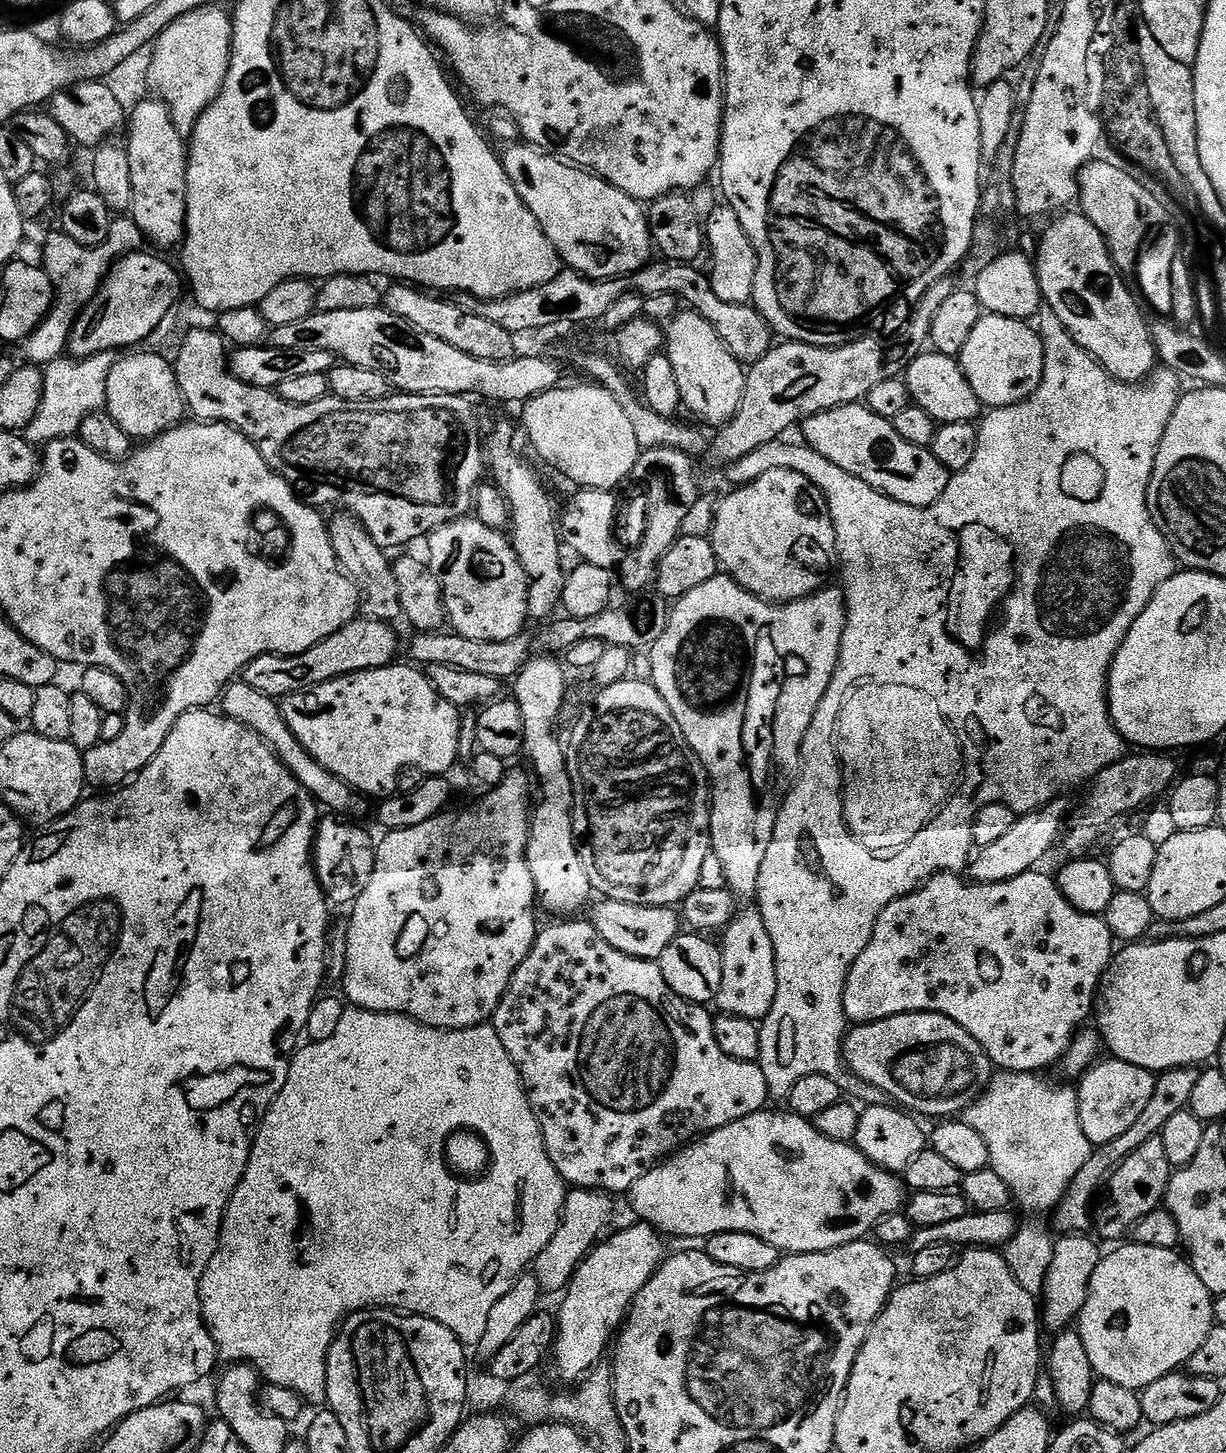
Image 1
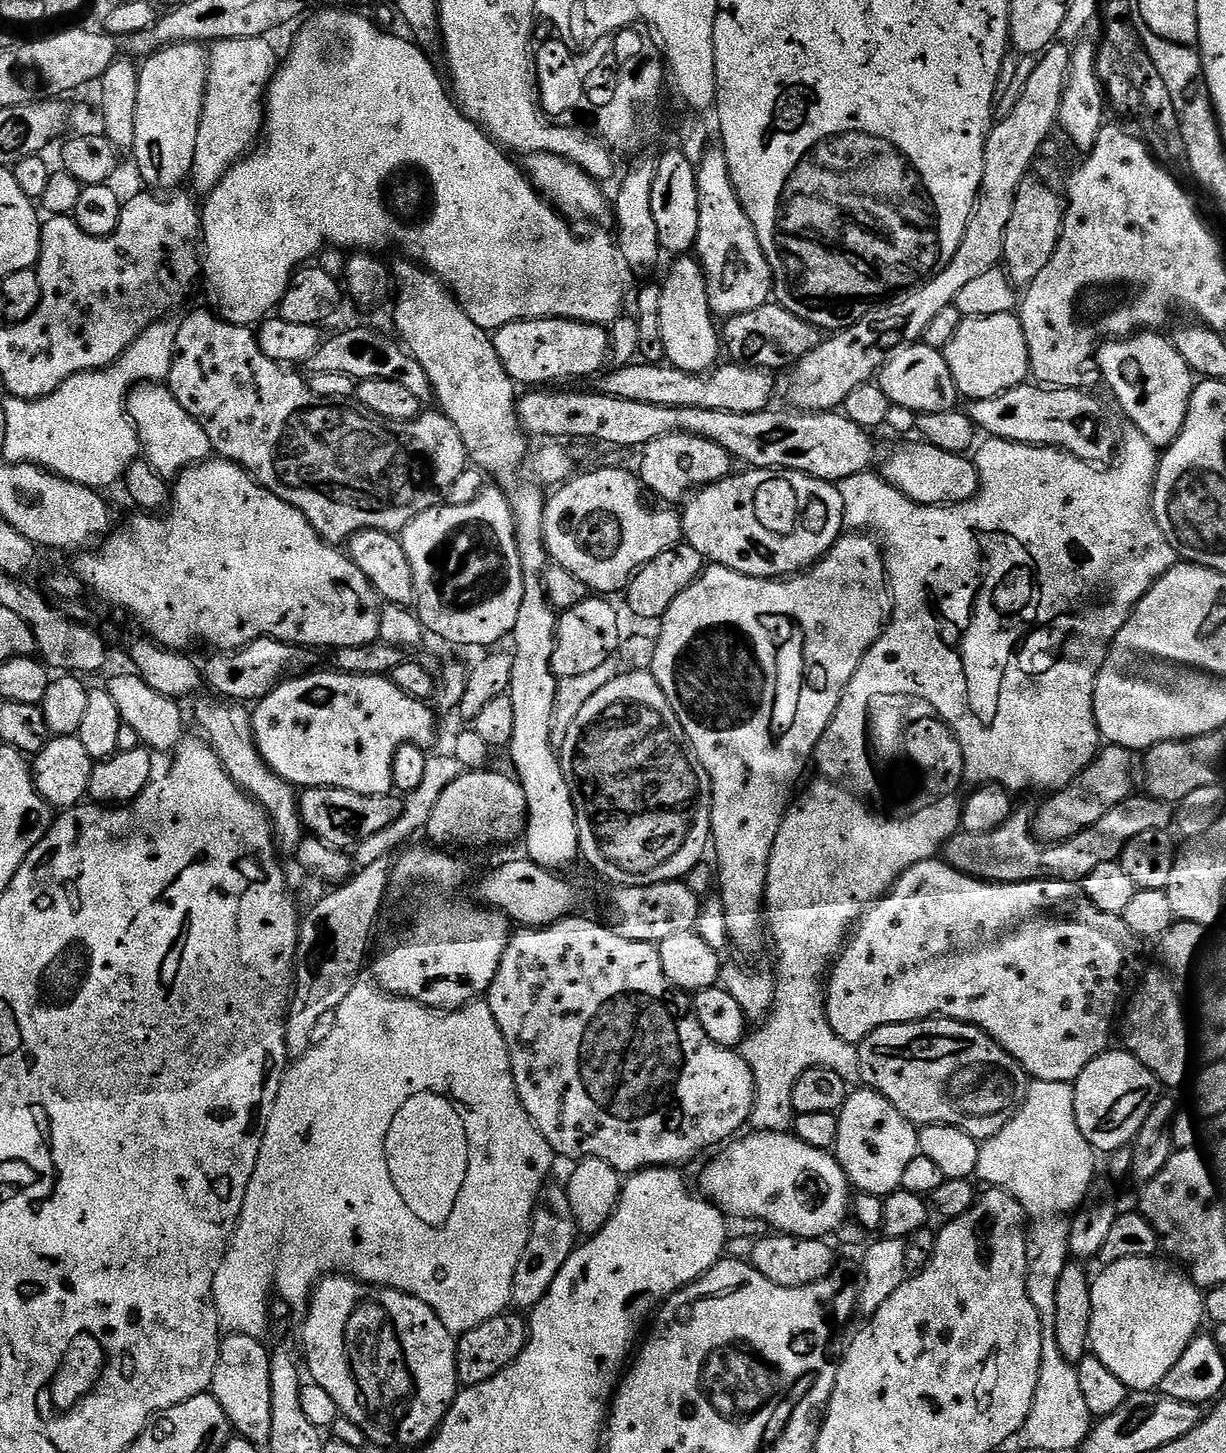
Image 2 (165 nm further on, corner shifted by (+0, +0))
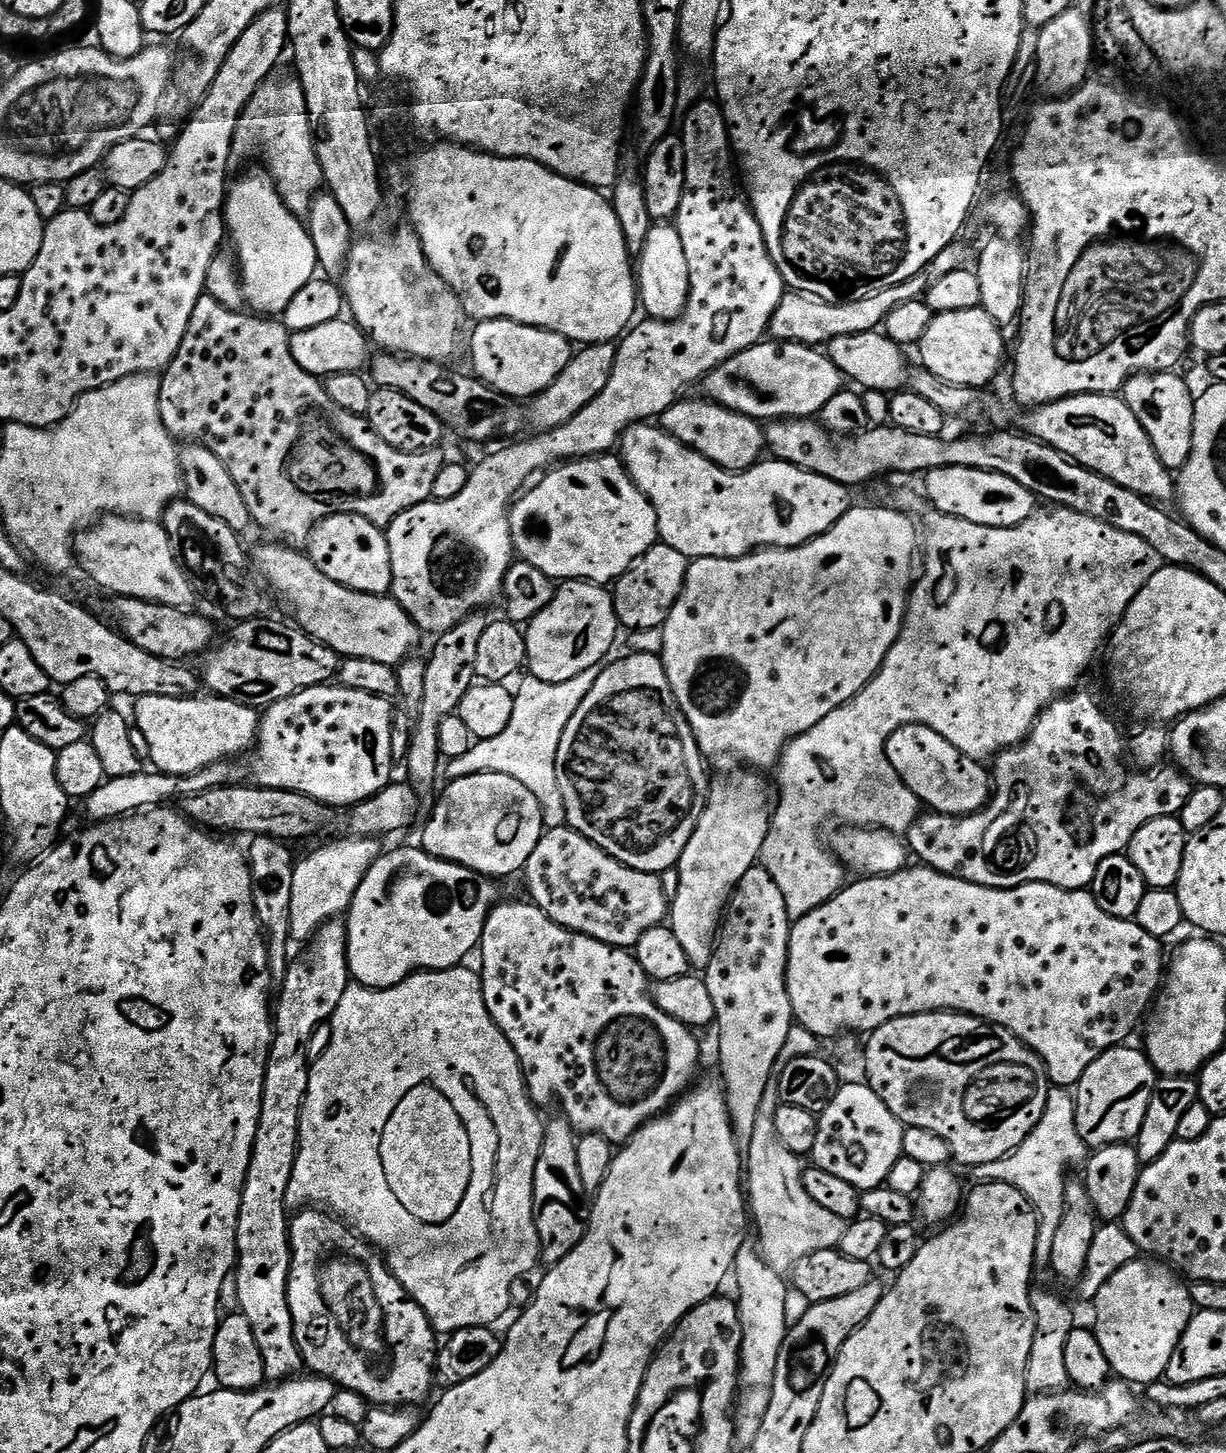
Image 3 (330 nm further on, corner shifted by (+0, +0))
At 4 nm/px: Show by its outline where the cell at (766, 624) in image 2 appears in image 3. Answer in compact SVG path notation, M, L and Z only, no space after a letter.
M849 507L848 512L842 514L842 518L838 518L838 522L834 522L830 530L797 548L762 548L758 552L751 552L748 556L739 556L733 560L702 558L689 563L682 594L678 602L674 602L664 623L664 645L659 657L664 663L666 678L670 678L670 690L674 690L674 698L686 722L690 722L692 733L703 756L729 756L730 759L737 760L740 763L737 765L740 766L751 766L756 770L775 769L779 765L785 746L793 738L818 726L818 722L822 722L826 714L850 702L876 677L886 654L890 654L904 625L908 598L912 595L914 587L912 571L918 568L917 521L915 524L912 521L915 519L907 511L893 508Z

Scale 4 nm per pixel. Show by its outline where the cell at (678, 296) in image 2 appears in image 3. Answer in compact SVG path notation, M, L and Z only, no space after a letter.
M653 223L647 242L638 254L638 300L654 320L678 320L692 295L692 262L675 223Z

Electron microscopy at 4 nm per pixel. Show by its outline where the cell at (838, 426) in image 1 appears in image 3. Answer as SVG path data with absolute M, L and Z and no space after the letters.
M970 466L931 468L923 477L923 495L932 499L931 507L937 512L991 528L1013 528L1038 510L1038 498L1026 486L1018 486L1014 478L990 470L974 470Z

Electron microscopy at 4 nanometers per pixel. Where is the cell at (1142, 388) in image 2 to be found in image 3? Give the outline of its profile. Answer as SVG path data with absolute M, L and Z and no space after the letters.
M1139 372L1131 376L1122 389L1122 399L1130 410L1134 410L1134 418L1142 422L1142 430L1150 438L1158 458L1169 470L1179 470L1190 458L1190 450L1194 442L1194 392L1182 377L1171 372Z

